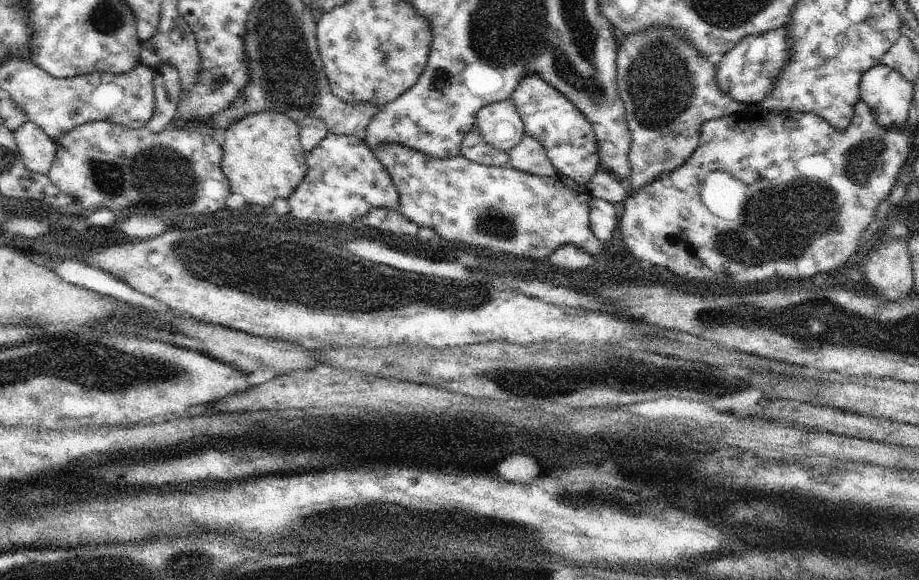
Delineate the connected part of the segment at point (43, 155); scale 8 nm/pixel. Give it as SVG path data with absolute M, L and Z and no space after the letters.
M28 121L14 132L25 165L35 173L47 175L55 159L56 143L35 122Z

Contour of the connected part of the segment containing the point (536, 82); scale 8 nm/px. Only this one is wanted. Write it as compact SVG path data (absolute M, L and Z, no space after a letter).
M538 73L527 74L522 78L517 88L513 90L511 97L522 122L525 124L525 134L537 138L542 143L546 149L546 156L552 161L557 172L573 178L581 185L588 184L599 167L599 156L595 134L586 117L561 92L558 92L555 86L546 82L546 79Z

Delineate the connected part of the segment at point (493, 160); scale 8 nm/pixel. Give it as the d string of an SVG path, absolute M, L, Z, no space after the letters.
M475 127L463 138L460 155L489 167L502 167L509 164L508 154L484 142Z

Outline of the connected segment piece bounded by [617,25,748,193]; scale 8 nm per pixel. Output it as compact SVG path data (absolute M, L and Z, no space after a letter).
M652 25L637 33L619 35L617 51L617 87L632 137L629 152L631 178L627 187L635 193L653 181L654 177L661 180L664 174L686 162L699 143L699 128L703 122L744 111L748 105L722 92L716 78L717 64L710 62L708 55L701 53L684 33L679 33L676 29Z

